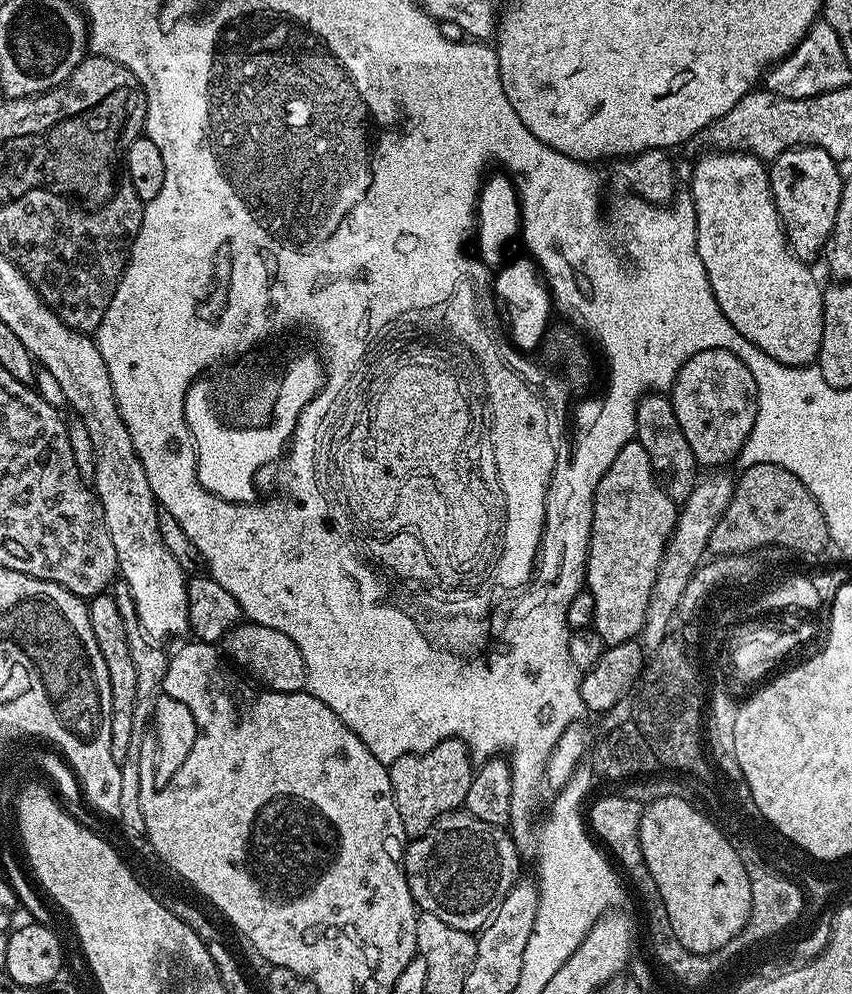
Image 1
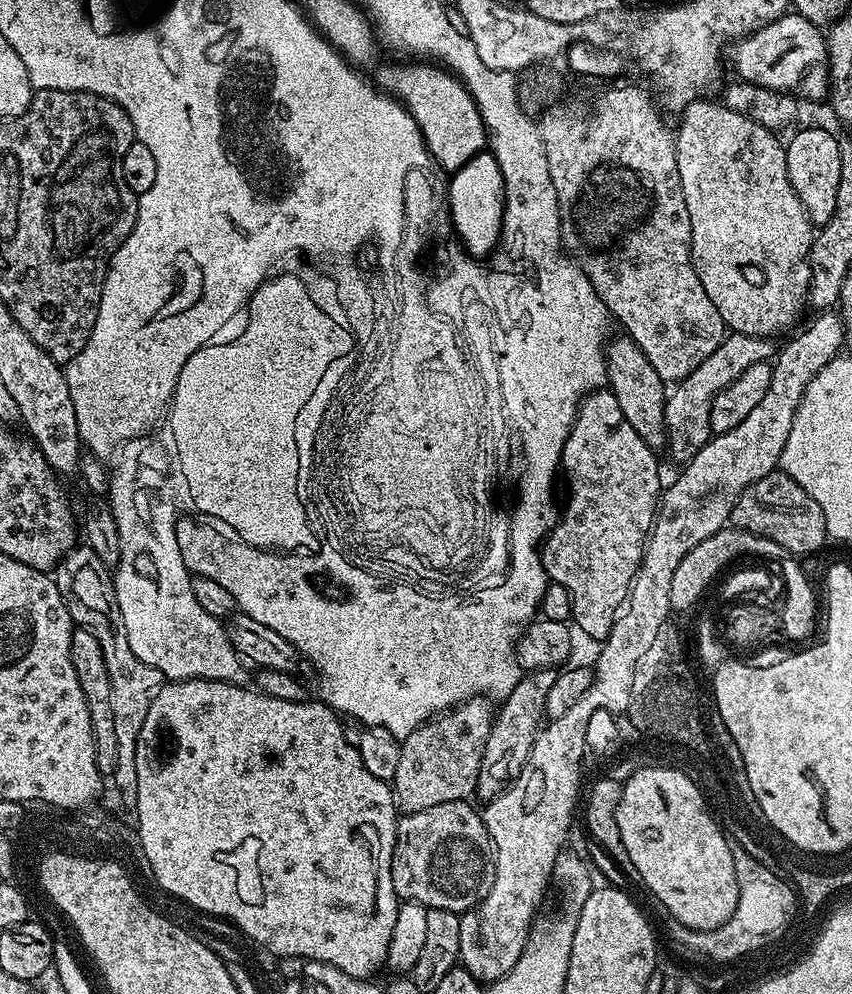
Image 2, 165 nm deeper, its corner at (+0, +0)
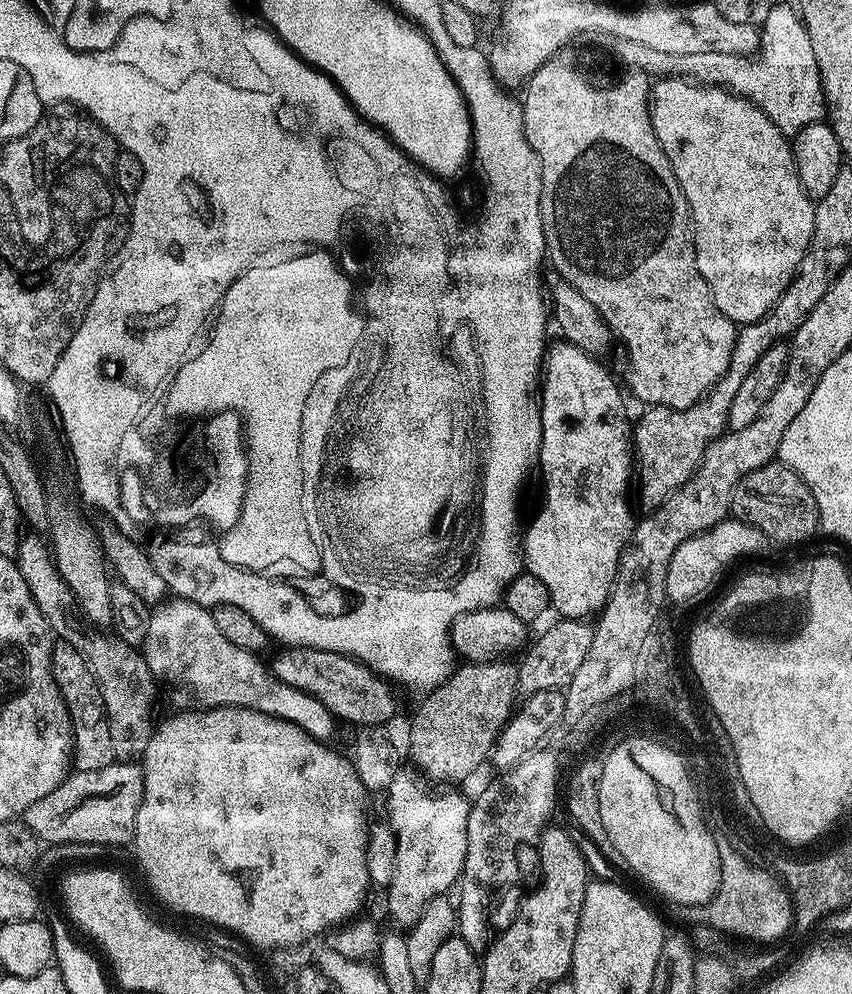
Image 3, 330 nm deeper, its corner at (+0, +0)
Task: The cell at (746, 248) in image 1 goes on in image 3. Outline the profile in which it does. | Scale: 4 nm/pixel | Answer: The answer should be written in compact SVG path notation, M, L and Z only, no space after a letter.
M660 78L651 85L648 114L654 128L654 134L678 178L680 189L684 191L684 197L688 203L692 241L696 244L698 270L702 274L702 278L706 278L706 282L710 286L710 294L714 298L718 310L722 310L722 314L726 314L726 318L730 318L738 326L753 324L755 320L760 320L767 312L771 312L780 295L786 290L786 286L791 284L796 277L798 266L808 252L814 234L816 205L813 197L806 194L806 190L798 178L796 158L792 154L789 137L780 132L778 126L774 126L774 122L770 122L770 118L766 118L766 114L757 104L752 104L749 100L742 99L741 96L735 96L726 88L705 86L689 82L683 78Z

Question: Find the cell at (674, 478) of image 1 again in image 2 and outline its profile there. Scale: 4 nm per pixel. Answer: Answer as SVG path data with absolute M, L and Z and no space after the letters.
M627 334L613 335L606 344L606 384L618 398L618 406L622 406L622 415L626 422L634 426L638 438L646 442L653 450L665 447L668 431L664 425L664 402L666 399L666 382L650 366L650 358L642 354L642 350Z

